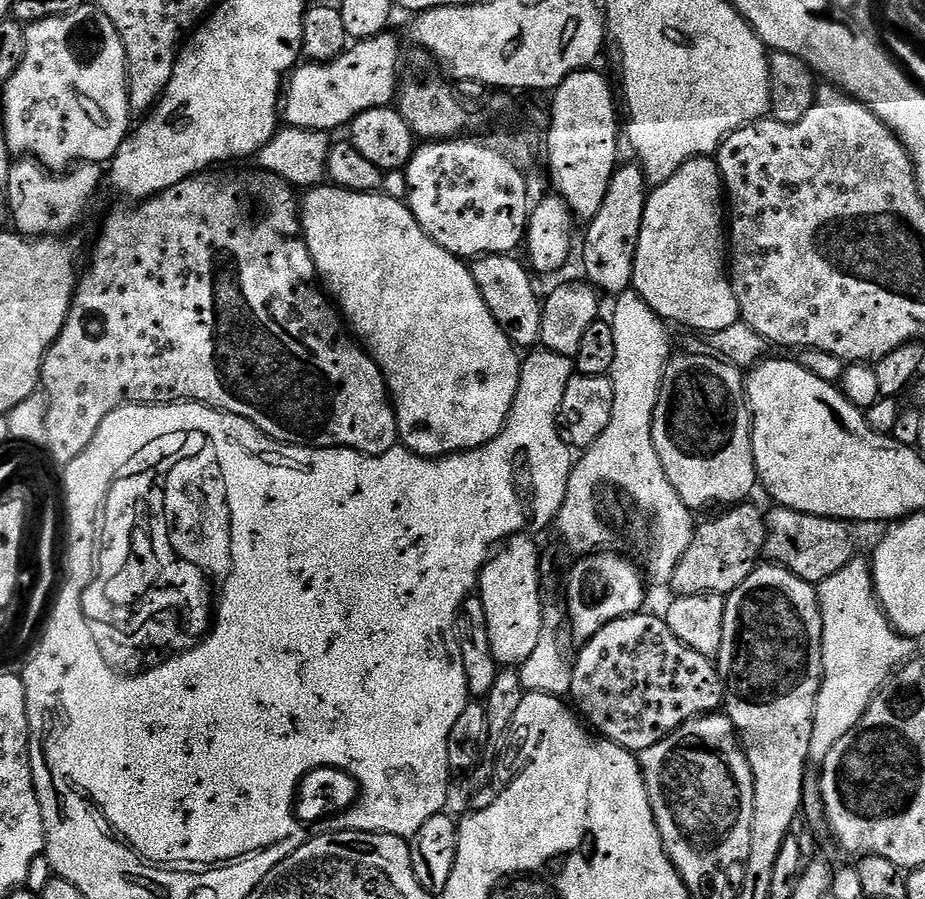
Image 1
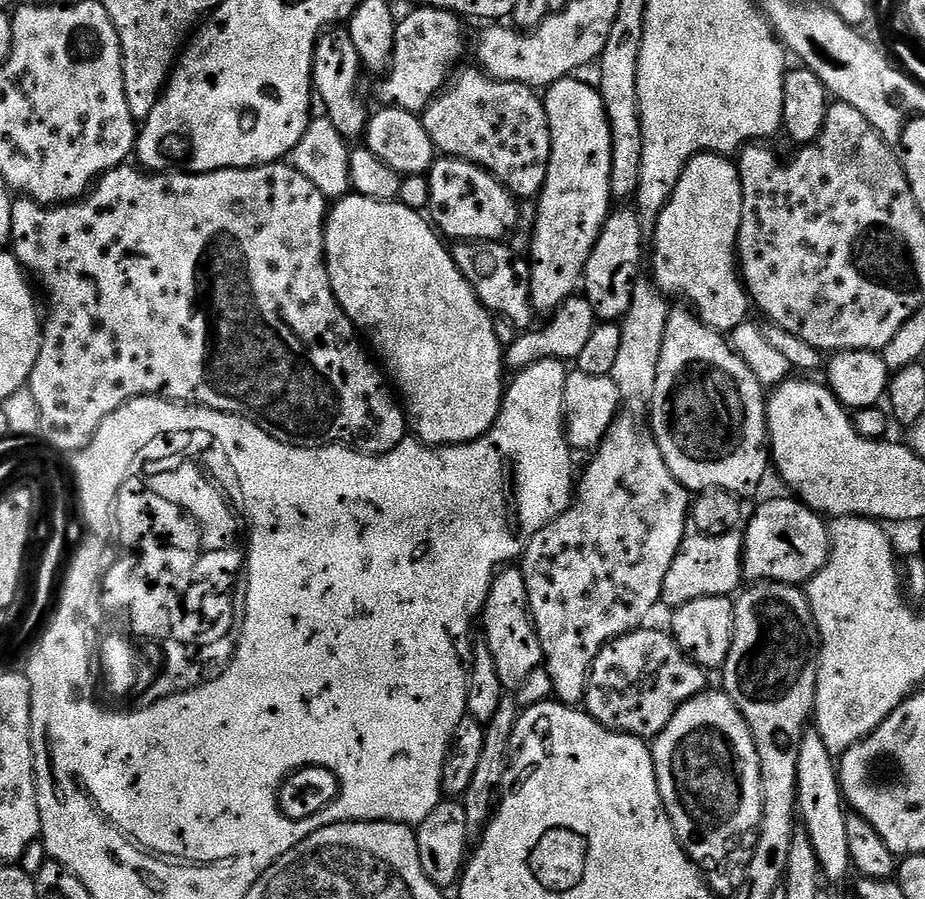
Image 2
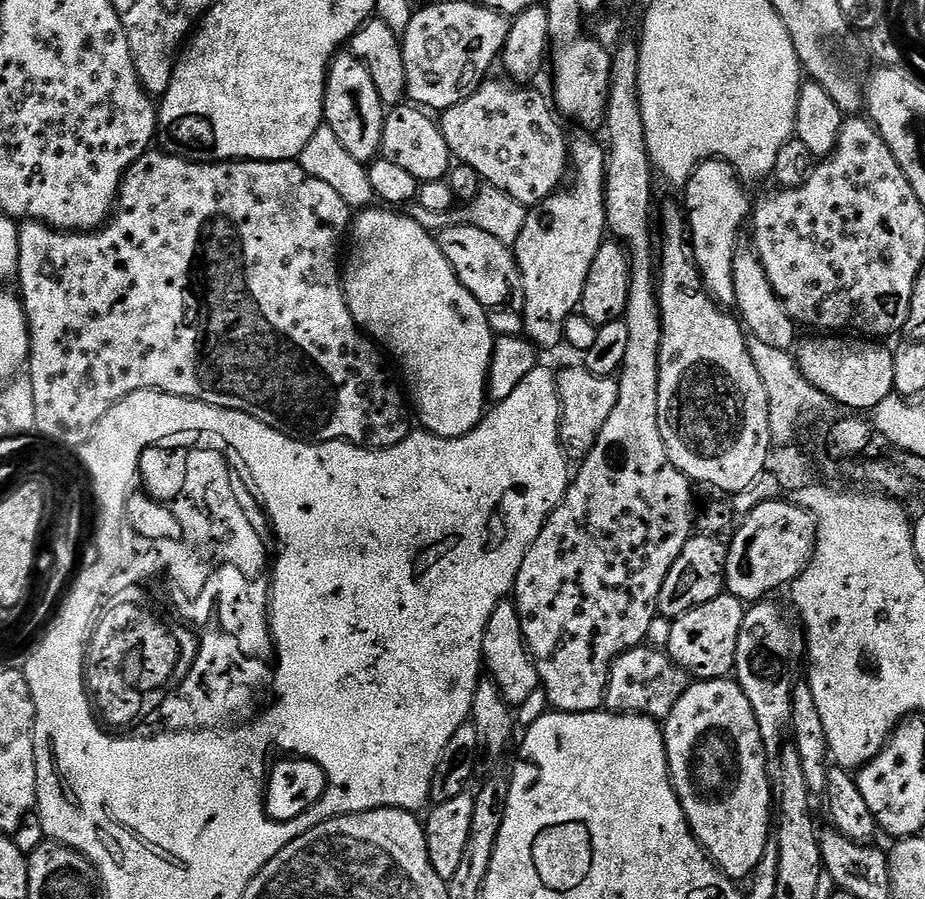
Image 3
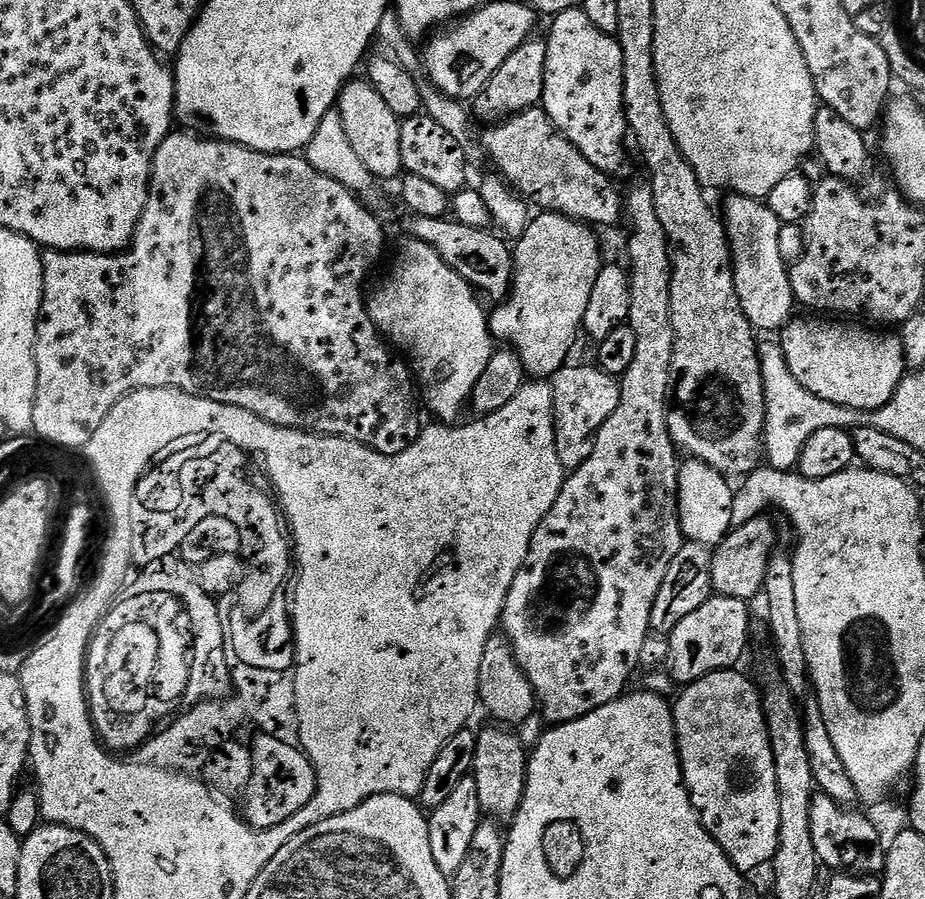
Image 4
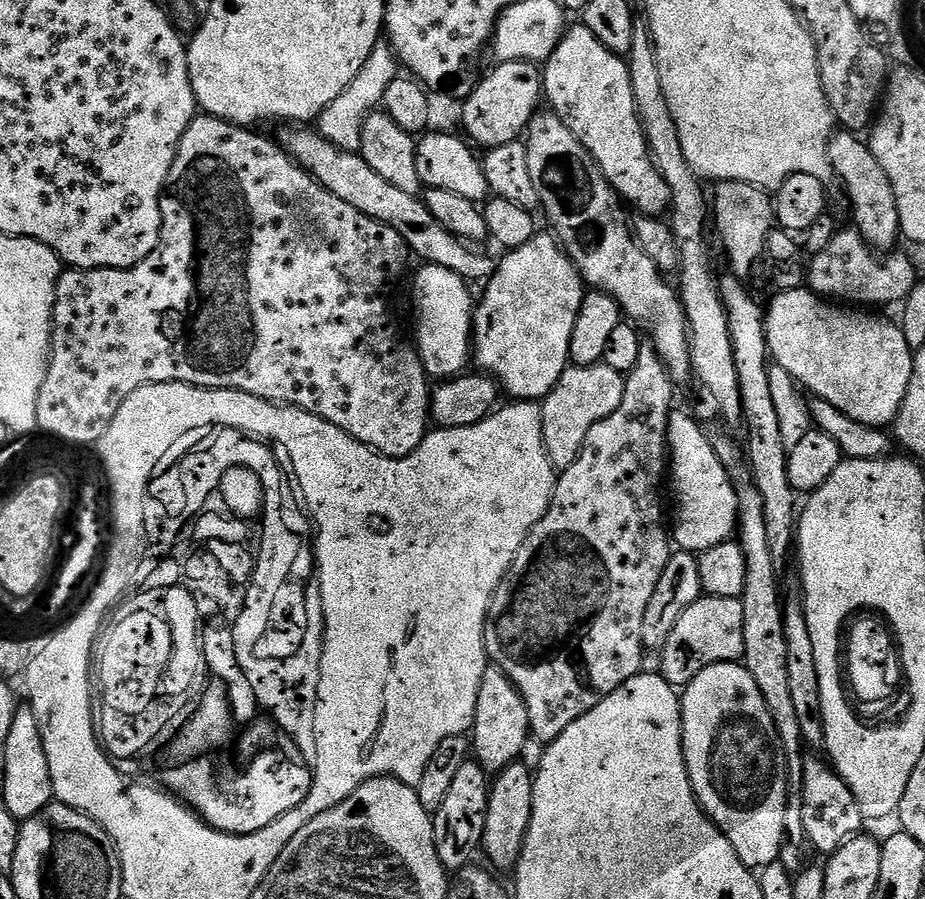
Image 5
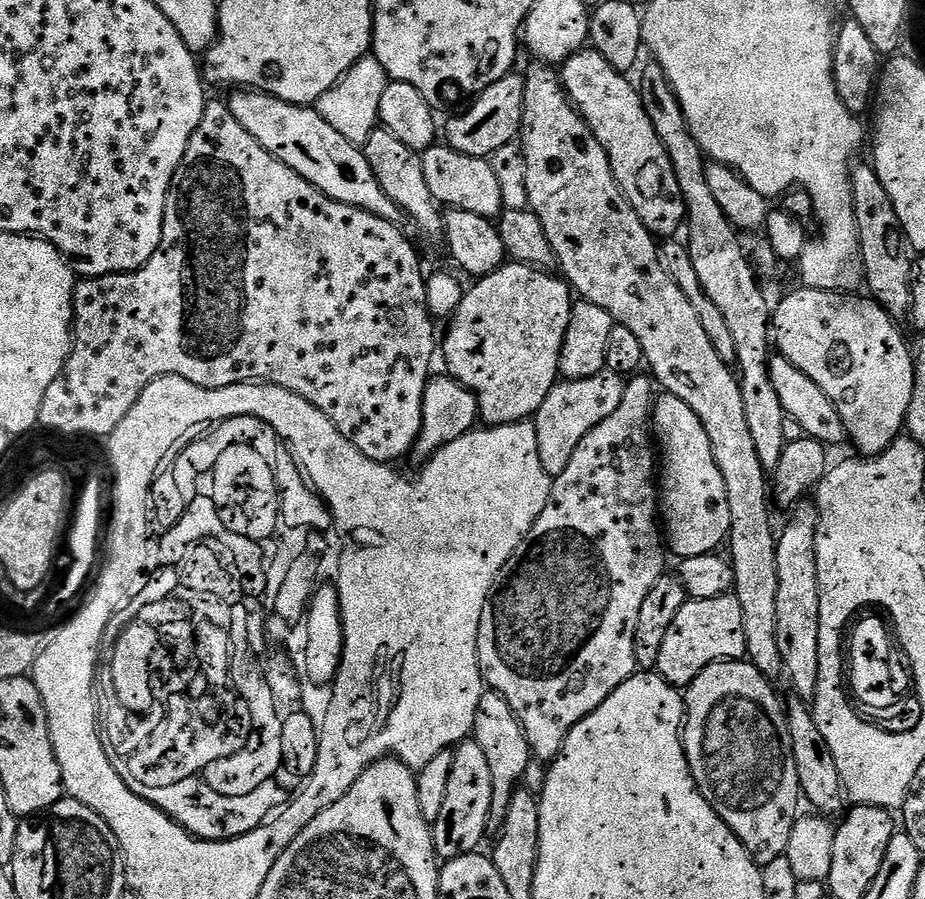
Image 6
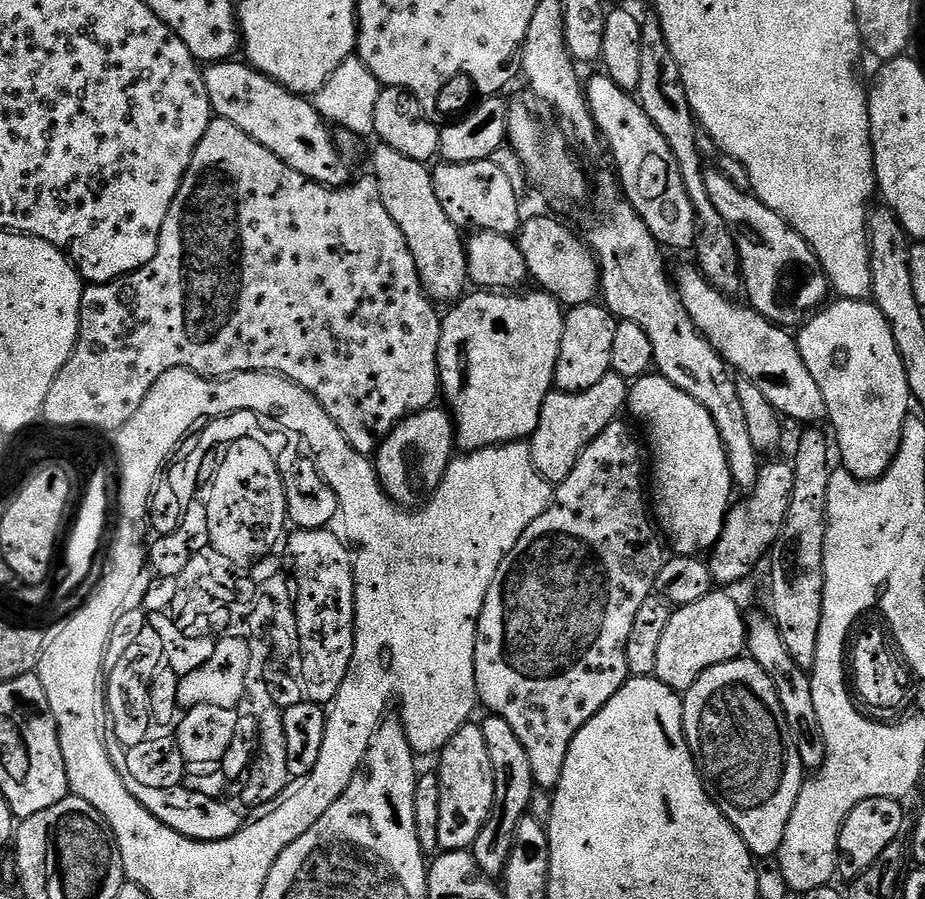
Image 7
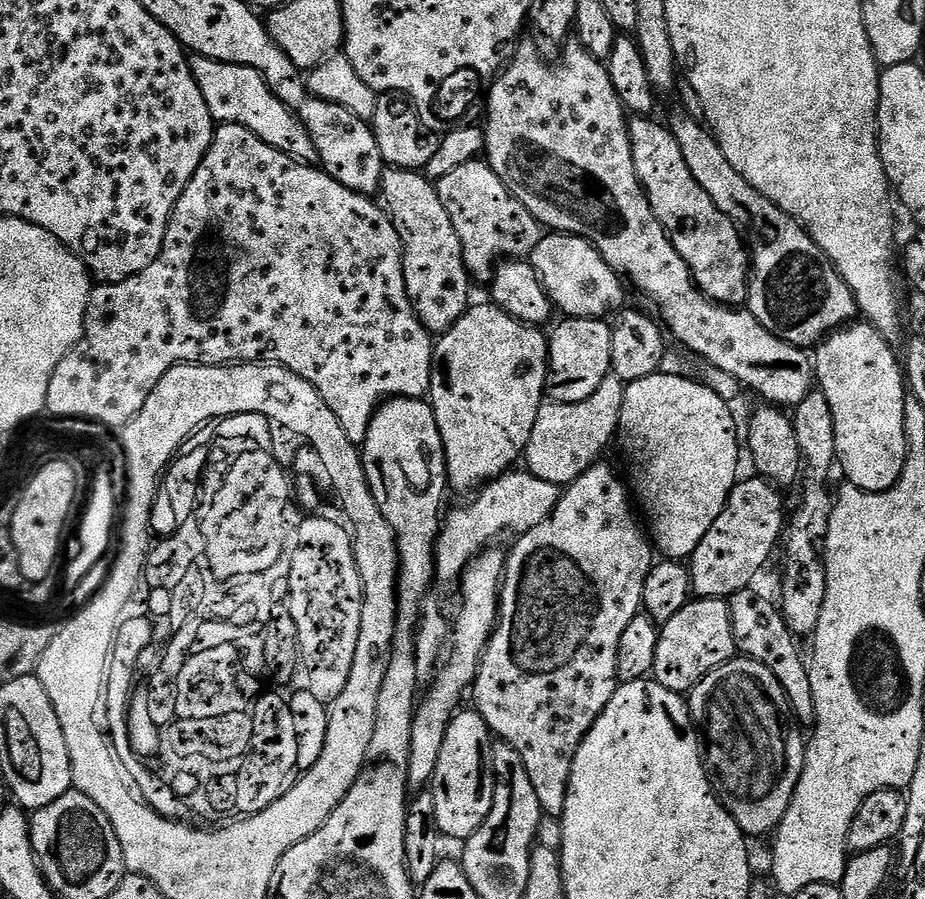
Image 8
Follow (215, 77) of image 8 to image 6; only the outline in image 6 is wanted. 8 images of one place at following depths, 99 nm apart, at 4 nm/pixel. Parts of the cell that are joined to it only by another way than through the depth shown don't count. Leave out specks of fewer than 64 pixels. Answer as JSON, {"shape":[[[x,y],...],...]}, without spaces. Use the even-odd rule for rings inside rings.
{"shape":[[[236,90],[233,93],[226,100],[228,109],[254,137],[254,142],[274,154],[278,162],[286,162],[294,174],[302,174],[302,178],[322,190],[322,194],[346,206],[361,208],[391,224],[405,223],[404,211],[390,202],[390,198],[386,198],[386,190],[378,186],[378,178],[374,178],[374,170],[370,170],[370,162],[366,162],[363,147],[342,138],[342,134],[338,134],[338,130],[334,130],[326,118],[316,113],[315,107],[291,104],[255,90]]]}

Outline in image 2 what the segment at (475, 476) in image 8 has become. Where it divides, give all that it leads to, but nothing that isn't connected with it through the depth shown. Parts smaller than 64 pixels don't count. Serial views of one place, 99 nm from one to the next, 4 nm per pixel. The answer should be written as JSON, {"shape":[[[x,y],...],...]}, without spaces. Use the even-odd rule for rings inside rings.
{"shape":[[[575,75],[549,84],[542,99],[546,106],[546,118],[550,122],[550,166],[546,170],[544,189],[540,191],[536,206],[536,223],[532,228],[530,249],[530,298],[537,313],[551,314],[577,295],[584,279],[584,267],[598,242],[600,232],[610,215],[614,197],[610,190],[610,122],[606,118],[606,106],[595,83],[576,80]]]}

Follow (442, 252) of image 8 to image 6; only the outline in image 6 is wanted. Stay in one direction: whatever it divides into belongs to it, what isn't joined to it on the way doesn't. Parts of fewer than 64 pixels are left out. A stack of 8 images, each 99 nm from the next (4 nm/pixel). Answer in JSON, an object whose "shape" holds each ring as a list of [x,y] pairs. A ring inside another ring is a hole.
{"shape":[[[378,126],[366,138],[362,145],[366,154],[366,162],[370,162],[370,170],[374,170],[374,178],[378,178],[378,186],[386,190],[386,198],[394,202],[404,211],[409,221],[413,220],[428,236],[439,237],[444,230],[444,217],[441,205],[436,203],[434,194],[430,194],[430,185],[426,182],[426,174],[422,170],[421,153],[410,150],[399,138],[394,138],[390,130]]]}

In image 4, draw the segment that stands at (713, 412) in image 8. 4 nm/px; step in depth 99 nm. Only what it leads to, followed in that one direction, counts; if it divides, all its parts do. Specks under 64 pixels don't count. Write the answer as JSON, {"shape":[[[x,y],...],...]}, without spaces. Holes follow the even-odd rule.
{"shape":[[[688,458],[681,463],[678,478],[678,506],[685,541],[715,546],[727,538],[734,527],[734,519],[732,520],[734,488],[728,484],[731,484],[729,477],[714,470],[706,462]]]}

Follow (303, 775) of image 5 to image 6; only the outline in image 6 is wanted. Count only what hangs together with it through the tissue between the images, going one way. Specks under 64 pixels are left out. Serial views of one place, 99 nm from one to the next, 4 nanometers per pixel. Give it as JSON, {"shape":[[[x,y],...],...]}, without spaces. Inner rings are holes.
{"shape":[[[116,765],[116,768],[128,776],[128,784],[132,784],[132,788],[136,788],[136,792],[146,802],[168,808],[171,817],[186,826],[190,834],[207,838],[249,832],[254,826],[263,824],[271,810],[283,808],[290,800],[290,792],[280,784],[260,784],[250,789],[247,796],[223,796],[219,794],[219,787],[209,781],[188,780],[188,784],[168,784],[168,788],[160,788],[159,784],[150,785],[143,780],[136,780],[136,776],[132,776],[132,768],[127,765]]]}

